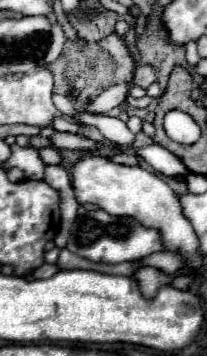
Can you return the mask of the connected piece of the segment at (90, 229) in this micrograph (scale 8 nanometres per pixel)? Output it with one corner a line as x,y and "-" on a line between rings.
93,210
75,220
75,228
71,228
67,250
91,262
119,264
119,262
133,262
137,258
141,260
153,252
161,252
163,246
157,230
145,228
133,218
119,218
107,214
105,210

